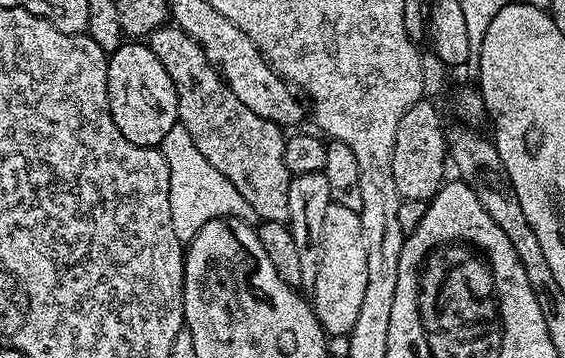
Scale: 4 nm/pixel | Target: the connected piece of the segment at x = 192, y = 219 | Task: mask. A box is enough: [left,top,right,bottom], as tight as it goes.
[160,123,259,246]

